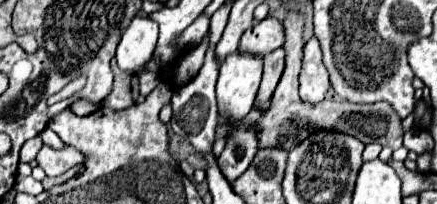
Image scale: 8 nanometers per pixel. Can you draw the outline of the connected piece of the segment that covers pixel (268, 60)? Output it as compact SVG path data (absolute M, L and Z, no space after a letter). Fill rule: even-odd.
M275 49L263 57L263 81L261 81L259 93L256 95L257 103L263 105L271 99L271 95L279 83L279 77L283 73L283 59L285 59L283 49Z

